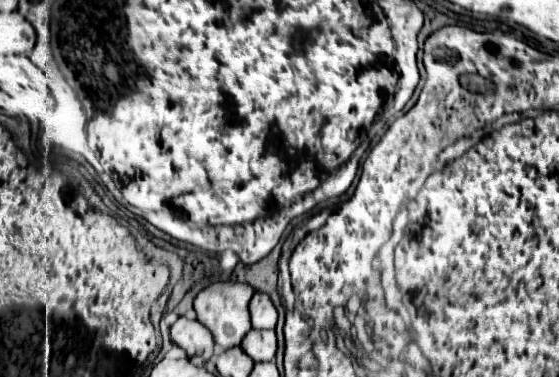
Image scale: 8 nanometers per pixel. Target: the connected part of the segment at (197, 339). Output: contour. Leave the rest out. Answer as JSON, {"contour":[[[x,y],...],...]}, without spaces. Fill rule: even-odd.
{"contour":[[[177,318],[177,322],[171,326],[171,340],[187,350],[189,356],[201,356],[205,360],[213,354],[213,336],[207,332],[199,320],[187,320]]]}

